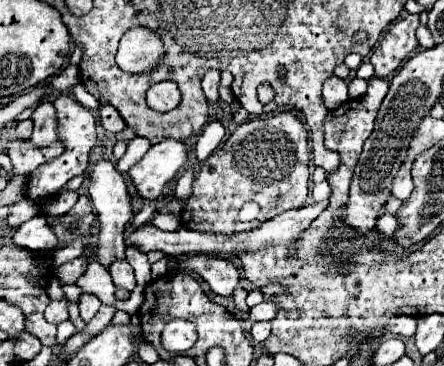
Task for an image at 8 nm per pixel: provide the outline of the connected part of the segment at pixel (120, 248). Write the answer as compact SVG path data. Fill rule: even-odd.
M99 160L93 166L93 172L89 174L89 178L91 178L89 196L91 196L91 202L95 206L99 226L101 226L101 230L99 230L99 242L97 242L97 260L105 268L109 268L111 262L115 262L119 258L125 258L126 246L123 230L125 230L127 222L133 216L133 204L131 204L131 196L129 196L129 190L127 190L127 184L125 184L123 176L115 170L115 166L111 162Z

